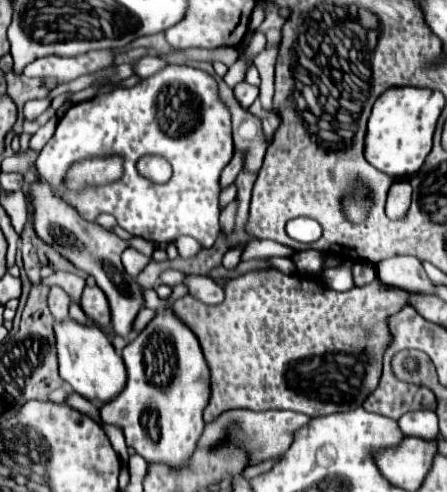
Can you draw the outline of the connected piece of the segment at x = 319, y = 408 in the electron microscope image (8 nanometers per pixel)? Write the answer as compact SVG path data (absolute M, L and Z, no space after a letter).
M268 268L230 278L224 288L226 300L218 306L208 306L190 294L176 300L172 304L174 312L198 336L212 370L212 396L204 410L204 422L214 422L222 412L236 408L254 412L292 410L314 418L362 406L364 398L368 398L380 380L382 354L392 340L386 318L408 304L406 290L382 292L380 286L382 282L376 278L364 288L334 292L326 288L320 278L282 274Z

